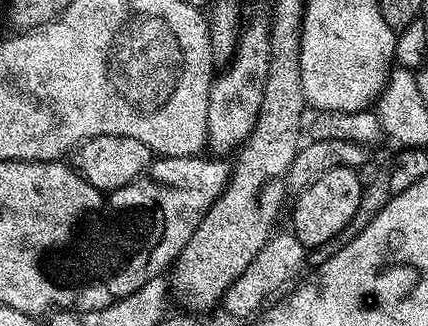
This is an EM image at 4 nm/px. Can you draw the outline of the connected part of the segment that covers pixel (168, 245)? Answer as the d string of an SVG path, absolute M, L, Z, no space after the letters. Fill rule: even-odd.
M204 156L160 157L148 166L147 173L135 177L126 187L113 190L115 202L119 205L129 208L152 205L156 209L159 232L147 253L147 265L153 269L154 276L163 274L180 256L190 235L194 235L200 218L220 198L230 176L229 166L220 162L223 160Z

